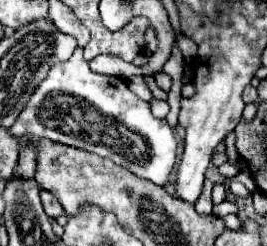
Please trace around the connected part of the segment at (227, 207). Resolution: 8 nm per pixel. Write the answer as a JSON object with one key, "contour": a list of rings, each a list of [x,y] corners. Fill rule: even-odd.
{"contour":[[[225,200],[219,204],[213,206],[213,214],[218,217],[225,217],[229,214],[236,214],[238,213],[238,207],[235,203]]]}

